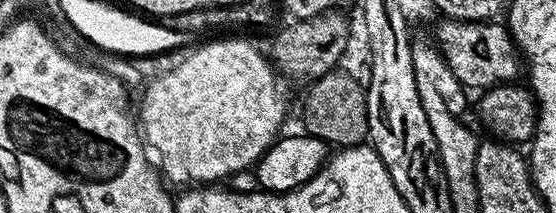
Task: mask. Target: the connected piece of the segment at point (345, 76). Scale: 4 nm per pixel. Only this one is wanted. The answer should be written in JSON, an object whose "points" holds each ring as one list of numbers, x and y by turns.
{"points":[[337,68,325,72,307,88,302,106,303,129,307,135,338,148,358,147,369,137,366,91,362,82,359,83,344,68]]}

